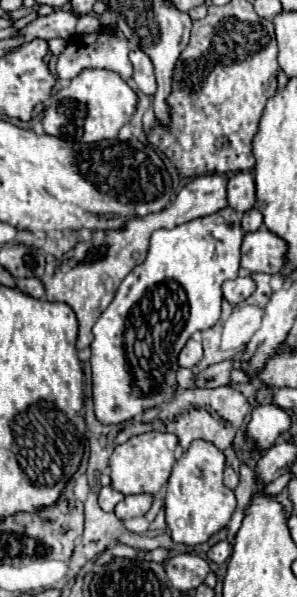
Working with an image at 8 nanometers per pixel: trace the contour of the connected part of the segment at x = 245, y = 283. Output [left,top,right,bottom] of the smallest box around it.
[222,274,256,304]

